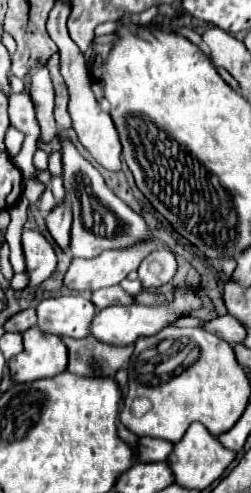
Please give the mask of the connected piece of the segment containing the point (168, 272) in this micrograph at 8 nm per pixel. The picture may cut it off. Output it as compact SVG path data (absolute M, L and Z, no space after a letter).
M150 253L148 259L144 259L138 267L138 279L146 289L168 283L174 277L174 273L176 259L172 253Z

